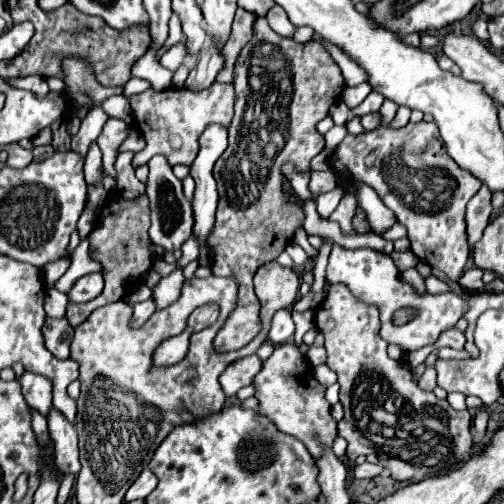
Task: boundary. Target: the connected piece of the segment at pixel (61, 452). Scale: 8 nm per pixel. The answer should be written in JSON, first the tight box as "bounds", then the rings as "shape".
{"bounds":[48,409,81,475],"shape":[[[52,409],[52,415],[48,419],[48,431],[54,441],[54,461],[62,475],[66,473],[78,473],[81,470],[80,461],[78,461],[78,435],[74,425],[60,415],[60,411]]]}

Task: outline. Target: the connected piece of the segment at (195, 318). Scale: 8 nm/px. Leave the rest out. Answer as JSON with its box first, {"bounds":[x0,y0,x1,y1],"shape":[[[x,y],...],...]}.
{"bounds":[186,305,218,333],"shape":[[[202,305],[188,317],[186,331],[194,333],[194,331],[200,331],[200,329],[206,329],[216,319],[218,319],[218,309],[214,305]]]}

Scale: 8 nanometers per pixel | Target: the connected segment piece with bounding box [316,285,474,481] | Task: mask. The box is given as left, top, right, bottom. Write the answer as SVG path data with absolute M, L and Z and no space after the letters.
M332 285L328 297L316 309L316 329L324 333L326 341L326 365L338 373L340 403L344 405L344 419L338 423L338 435L348 441L346 457L354 463L360 455L374 453L382 467L398 481L422 481L430 475L430 463L448 469L450 461L464 461L472 451L470 413L456 411L448 401L440 401L434 393L422 391L414 381L412 373L402 361L394 361L386 353L386 341L380 337L380 313L376 305L358 301L346 285Z

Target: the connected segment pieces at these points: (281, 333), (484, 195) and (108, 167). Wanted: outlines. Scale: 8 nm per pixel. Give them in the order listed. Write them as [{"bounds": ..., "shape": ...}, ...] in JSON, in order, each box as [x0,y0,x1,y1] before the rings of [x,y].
[{"bounds":[268,309,294,345],"shape":[[[280,309],[276,311],[276,315],[272,315],[272,327],[268,333],[268,339],[272,345],[282,345],[286,341],[290,341],[294,335],[294,321],[290,311]]]},{"bounds":[466,187,492,245],"shape":[[[480,187],[480,191],[468,203],[466,225],[468,225],[468,243],[470,245],[474,245],[482,237],[482,231],[486,229],[486,225],[490,221],[490,215],[492,215],[490,197],[492,197],[492,193],[488,191],[488,187]]]},{"bounds":[96,117,131,179],"shape":[[[110,117],[110,119],[106,121],[106,125],[104,125],[102,135],[100,135],[98,141],[96,141],[98,147],[102,149],[102,165],[104,165],[104,171],[113,179],[116,177],[114,163],[118,155],[118,147],[128,136],[130,129],[131,125],[124,123],[123,120],[112,119],[112,117]]]}]

